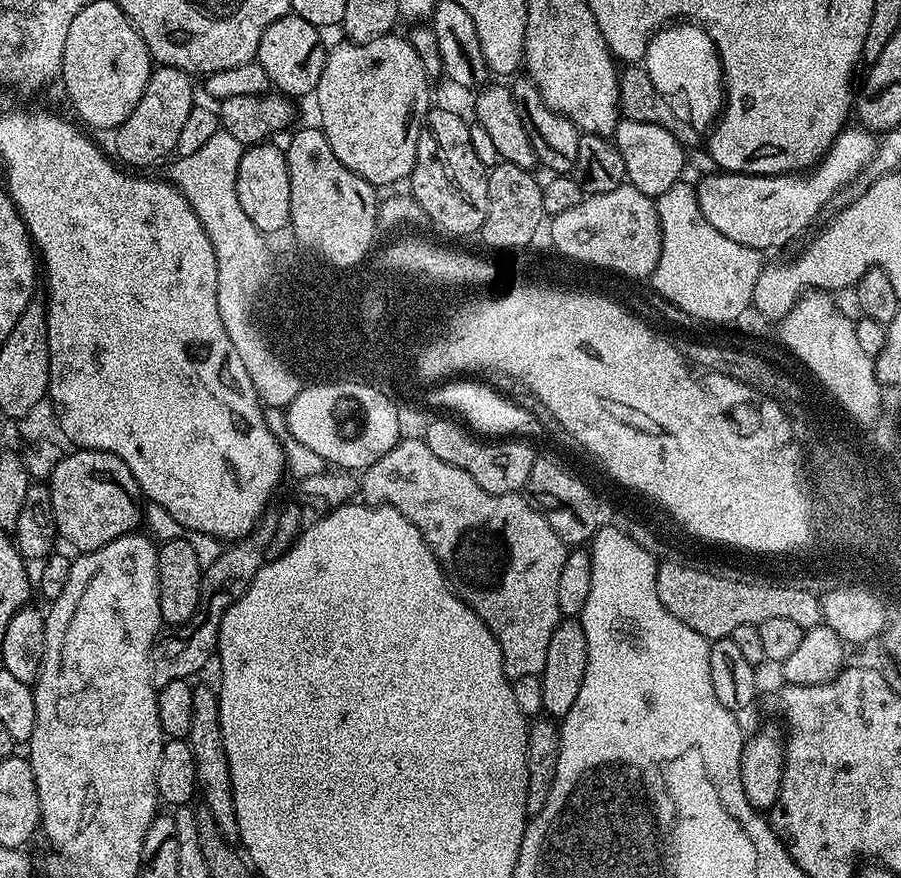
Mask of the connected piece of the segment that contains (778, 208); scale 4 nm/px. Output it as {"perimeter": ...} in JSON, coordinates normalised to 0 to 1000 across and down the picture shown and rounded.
{"perimeter":[[[941,144],[928,154],[918,175],[907,187],[887,198],[834,200],[822,196],[795,195],[771,211],[779,248],[784,248],[797,267],[806,267],[810,276],[819,276],[819,280],[845,285],[870,282],[905,253],[906,245],[945,205],[953,206],[956,196],[970,180],[973,167],[973,156],[962,146]]]}

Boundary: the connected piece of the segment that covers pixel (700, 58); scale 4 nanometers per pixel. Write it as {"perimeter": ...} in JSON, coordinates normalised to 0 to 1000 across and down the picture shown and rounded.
{"perimeter":[[[747,25],[734,32],[721,43],[713,76],[721,84],[721,93],[726,93],[730,107],[735,107],[735,112],[739,112],[744,125],[748,125],[748,130],[754,137],[774,148],[789,147],[796,140],[806,117],[804,77],[799,73],[799,63],[788,39],[784,39],[777,28],[767,25]]]}

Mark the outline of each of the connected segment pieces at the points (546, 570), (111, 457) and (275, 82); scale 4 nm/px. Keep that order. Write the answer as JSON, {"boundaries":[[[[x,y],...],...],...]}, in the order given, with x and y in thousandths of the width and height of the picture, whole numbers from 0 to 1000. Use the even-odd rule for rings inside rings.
{"boundaries":[[[[469,499],[445,500],[443,506],[438,506],[428,517],[424,517],[424,522],[420,522],[420,526],[403,534],[400,542],[400,565],[405,574],[430,576],[442,581],[452,592],[459,595],[459,599],[464,599],[464,604],[471,609],[471,616],[475,618],[477,626],[487,638],[489,647],[493,648],[494,653],[502,655],[499,665],[506,678],[527,695],[531,704],[535,704],[535,708],[539,708],[544,722],[548,722],[548,727],[557,740],[559,762],[565,774],[598,770],[600,763],[606,759],[606,739],[610,737],[610,727],[615,723],[615,718],[622,712],[624,705],[619,690],[619,658],[624,654],[624,640],[628,640],[632,630],[624,613],[619,613],[619,608],[615,608],[615,604],[610,604],[610,595],[606,595],[604,587],[580,564],[572,560],[544,563],[539,558],[535,558],[535,554],[531,554],[531,549],[526,549],[526,544],[522,544],[522,540],[517,540],[517,535],[508,535],[508,531],[499,531],[499,526],[491,526],[491,522],[484,521],[477,514],[477,508],[473,508]]],[[[103,510],[77,514],[67,523],[64,531],[60,531],[52,552],[65,614],[89,624],[84,626],[90,630],[102,629],[156,600],[155,555],[140,526],[127,517]]],[[[327,16],[309,21],[309,25],[300,25],[300,30],[295,30],[291,48],[286,48],[283,72],[289,73],[291,80],[295,80],[299,97],[307,106],[321,112],[345,110],[350,106],[353,89],[357,89],[362,63],[362,54],[355,47],[355,41],[356,33]]]]}

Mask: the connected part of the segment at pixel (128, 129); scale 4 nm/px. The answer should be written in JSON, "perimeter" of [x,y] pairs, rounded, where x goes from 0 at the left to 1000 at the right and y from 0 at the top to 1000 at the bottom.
{"perimeter":[[[174,76],[168,89],[162,93],[162,103],[158,112],[153,112],[153,121],[128,147],[129,174],[128,181],[134,188],[147,194],[164,194],[168,187],[176,185],[181,178],[190,179],[195,172],[195,163],[202,149],[202,142],[215,121],[213,114],[214,88],[196,77]]]}

